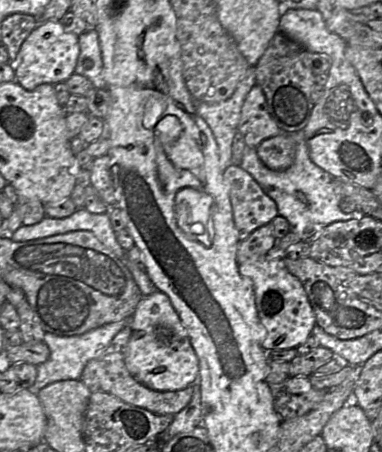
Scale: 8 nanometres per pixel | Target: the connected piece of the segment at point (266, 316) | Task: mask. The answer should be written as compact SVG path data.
M284 254L267 255L239 264L242 276L251 279L259 321L262 325L261 346L265 351L296 348L312 335L315 314L302 283L290 274L282 259Z

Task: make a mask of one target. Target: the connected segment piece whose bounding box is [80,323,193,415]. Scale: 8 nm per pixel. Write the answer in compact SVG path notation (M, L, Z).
M129 323L111 341L107 349L98 357L90 360L84 367L80 381L89 390L106 392L125 403L147 409L158 415L175 415L190 402L193 386L177 391L156 391L139 382L126 367L126 350L131 336Z

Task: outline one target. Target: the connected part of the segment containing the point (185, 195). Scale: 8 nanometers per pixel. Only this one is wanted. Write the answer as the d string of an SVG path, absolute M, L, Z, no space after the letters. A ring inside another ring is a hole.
M183 188L176 193L175 211L177 224L185 235L210 247L214 236L212 197L194 188Z

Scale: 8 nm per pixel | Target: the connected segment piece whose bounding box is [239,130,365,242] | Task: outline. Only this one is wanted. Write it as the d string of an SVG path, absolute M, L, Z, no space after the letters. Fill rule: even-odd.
M302 130L288 134L295 147L295 157L291 166L285 170L271 170L264 165L256 154L256 148L246 145L239 165L248 172L262 190L276 203L278 215L287 219L290 231L301 240L311 242L328 224L363 217L362 211L344 213L339 203L342 196L337 192L337 180L317 166L309 157L308 147Z

